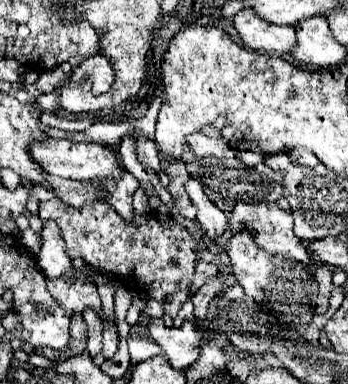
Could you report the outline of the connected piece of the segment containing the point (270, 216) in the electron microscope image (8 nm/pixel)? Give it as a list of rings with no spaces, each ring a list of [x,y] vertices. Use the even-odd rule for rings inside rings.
[[[238,201],[234,205],[234,209],[228,213],[228,223],[226,223],[226,229],[222,233],[222,237],[214,239],[212,245],[216,247],[224,247],[228,243],[228,239],[238,233],[238,231],[250,231],[254,235],[254,241],[260,249],[268,251],[268,253],[278,253],[278,255],[284,255],[284,257],[292,257],[304,265],[312,265],[310,259],[308,259],[308,251],[306,251],[306,245],[300,241],[300,239],[294,239],[294,231],[292,231],[292,215],[284,213],[276,203],[244,203],[244,201]]]

